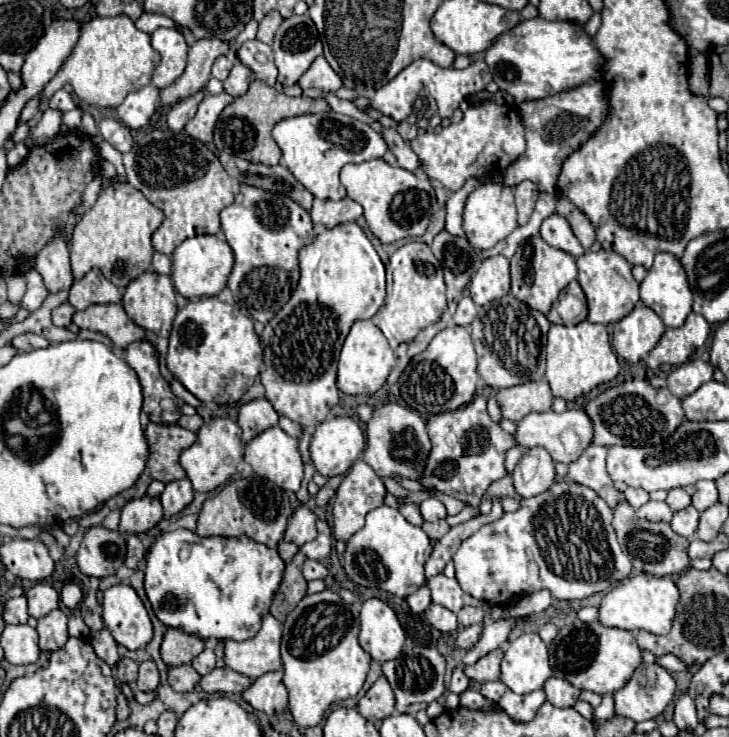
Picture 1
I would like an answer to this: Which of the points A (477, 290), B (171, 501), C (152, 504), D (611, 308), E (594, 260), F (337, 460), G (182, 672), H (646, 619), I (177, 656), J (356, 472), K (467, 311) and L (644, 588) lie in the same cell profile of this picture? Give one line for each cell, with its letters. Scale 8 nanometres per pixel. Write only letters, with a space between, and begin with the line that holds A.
A
B
C
D E
F
G
H L
I
J
K

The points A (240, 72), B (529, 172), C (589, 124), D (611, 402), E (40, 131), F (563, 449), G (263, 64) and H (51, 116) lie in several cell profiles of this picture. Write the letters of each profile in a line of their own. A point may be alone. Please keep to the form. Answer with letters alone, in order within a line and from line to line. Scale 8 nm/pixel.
A
B C
D
E H
F
G

